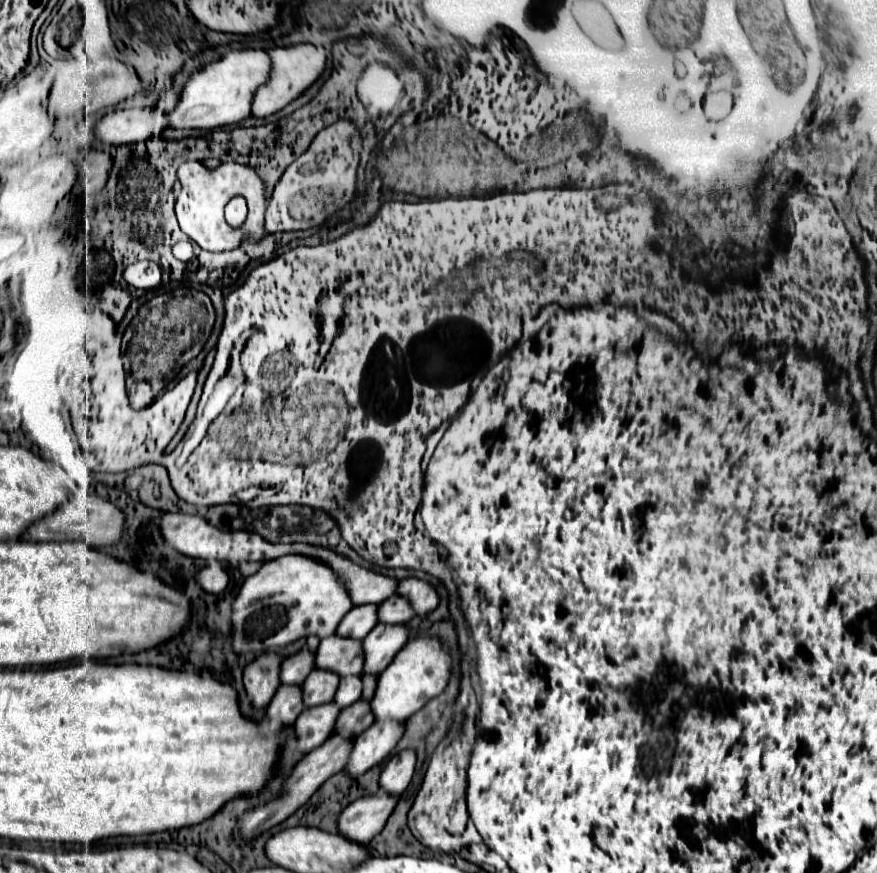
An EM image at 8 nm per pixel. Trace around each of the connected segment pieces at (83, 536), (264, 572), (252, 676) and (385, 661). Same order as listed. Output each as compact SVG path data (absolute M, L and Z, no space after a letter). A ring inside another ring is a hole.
M73 496L55 514L35 522L35 526L31 526L23 534L23 540L43 542L43 540L65 540L65 536L67 536L67 540L81 540L81 542L89 544L91 548L103 548L103 546L117 544L121 540L123 532L125 532L125 512L123 510L119 510L111 502L97 498L97 496L83 496L83 498Z
M307 556L275 558L245 580L233 602L233 648L235 652L259 654L311 634L327 638L335 634L341 618L351 608L353 602L331 566Z
M267 652L257 656L243 670L243 684L255 708L263 708L271 702L275 690L279 688L279 670L283 656L275 652Z
M379 622L365 638L365 670L363 674L381 674L393 660L393 656L407 644L409 626L387 626Z

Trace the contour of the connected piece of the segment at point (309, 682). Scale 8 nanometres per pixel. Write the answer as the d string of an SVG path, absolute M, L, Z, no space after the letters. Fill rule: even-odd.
M315 668L307 680L303 682L303 692L305 692L305 702L309 706L319 706L325 702L331 702L335 696L335 690L339 686L339 676L331 670L319 670Z

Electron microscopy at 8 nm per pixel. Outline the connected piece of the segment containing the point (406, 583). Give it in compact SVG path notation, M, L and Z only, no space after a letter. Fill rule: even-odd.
M405 578L399 582L397 594L407 596L413 604L415 614L419 614L419 616L423 616L423 614L427 614L439 606L439 594L437 594L435 586L431 586L427 580Z

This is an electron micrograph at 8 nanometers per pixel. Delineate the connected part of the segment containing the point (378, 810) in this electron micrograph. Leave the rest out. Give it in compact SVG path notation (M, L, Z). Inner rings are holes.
M377 792L375 796L365 796L349 804L339 816L339 832L359 844L367 844L379 830L383 830L397 798L387 792Z

